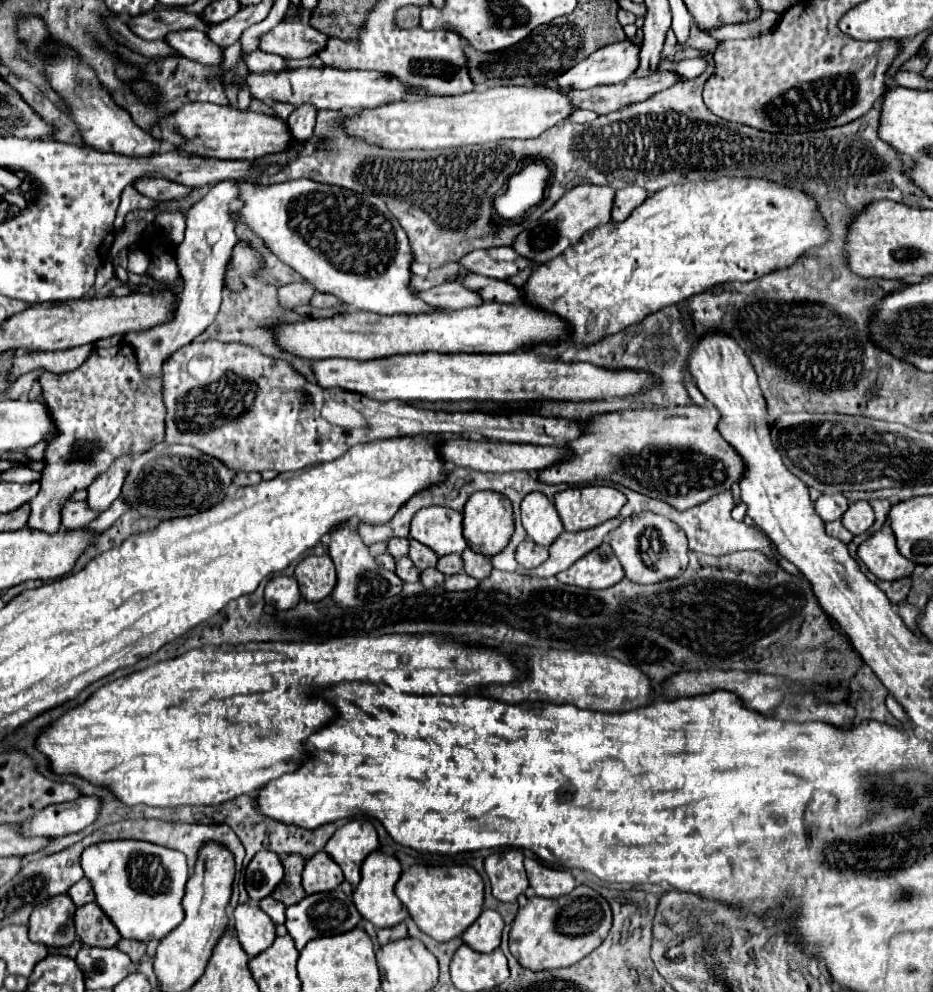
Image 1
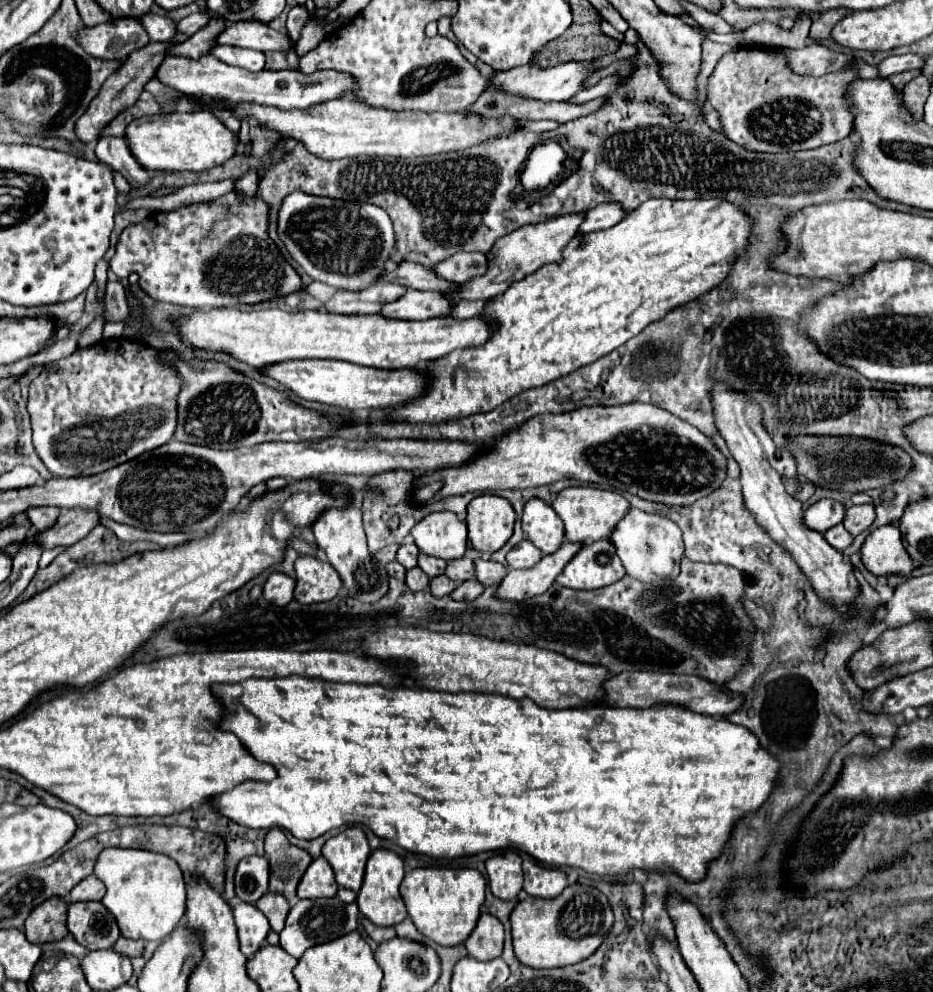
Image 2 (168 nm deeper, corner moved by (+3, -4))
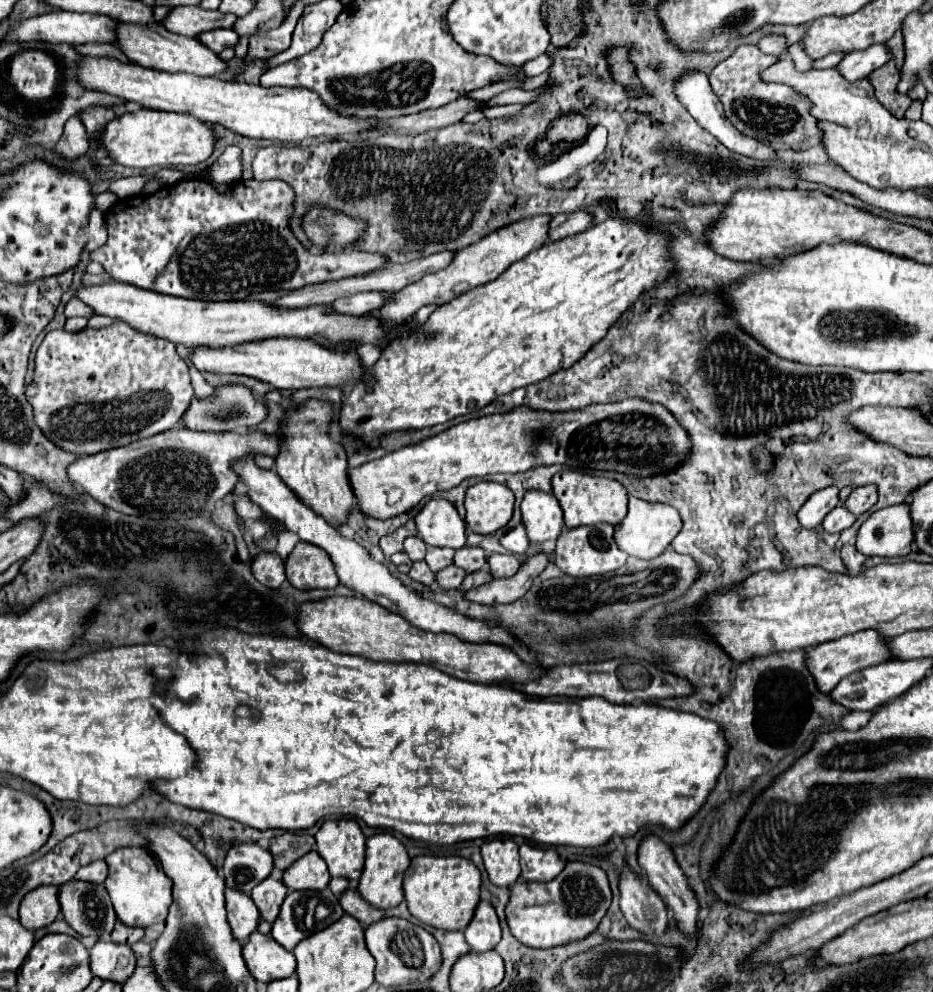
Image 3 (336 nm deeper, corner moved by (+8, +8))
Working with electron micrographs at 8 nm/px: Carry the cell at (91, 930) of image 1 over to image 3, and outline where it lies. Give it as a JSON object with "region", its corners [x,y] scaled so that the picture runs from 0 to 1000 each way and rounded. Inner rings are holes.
{"region":[[[77,887],[64,893],[62,905],[71,929],[88,944],[114,946],[126,927],[109,891]]]}

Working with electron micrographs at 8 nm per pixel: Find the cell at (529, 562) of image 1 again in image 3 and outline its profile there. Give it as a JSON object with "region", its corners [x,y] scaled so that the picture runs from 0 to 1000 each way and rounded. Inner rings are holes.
{"region":[[[555,528],[553,532],[549,532],[544,538],[540,538],[540,540],[536,542],[536,548],[538,548],[547,558],[559,560],[559,558],[564,558],[568,544],[566,544],[566,540],[564,540],[562,530]]]}

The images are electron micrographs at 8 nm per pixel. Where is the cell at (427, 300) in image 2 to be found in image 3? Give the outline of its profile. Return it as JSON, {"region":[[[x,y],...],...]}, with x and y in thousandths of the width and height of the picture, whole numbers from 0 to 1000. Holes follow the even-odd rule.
{"region":[[[386,294],[382,298],[371,298],[360,302],[356,310],[360,310],[360,315],[369,315],[375,319],[388,319],[388,317],[407,313],[418,300],[420,300],[420,294]]]}

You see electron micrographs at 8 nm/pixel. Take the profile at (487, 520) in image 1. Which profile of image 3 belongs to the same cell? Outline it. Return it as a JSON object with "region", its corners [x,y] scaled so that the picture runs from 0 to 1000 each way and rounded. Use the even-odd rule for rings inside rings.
{"region":[[[512,486],[499,494],[499,526],[510,538],[527,538],[544,528],[551,512],[551,498],[532,486]]]}

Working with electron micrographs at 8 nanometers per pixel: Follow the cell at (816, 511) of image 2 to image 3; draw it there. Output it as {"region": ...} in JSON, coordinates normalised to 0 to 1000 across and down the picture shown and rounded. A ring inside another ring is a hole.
{"region":[[[883,492],[879,496],[872,496],[864,506],[862,510],[855,514],[855,524],[862,532],[875,532],[881,528],[883,520],[896,512],[900,508],[900,502],[898,502],[898,492]]]}

